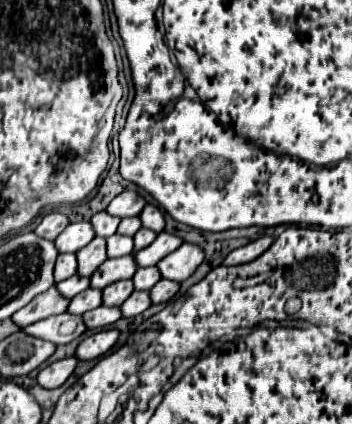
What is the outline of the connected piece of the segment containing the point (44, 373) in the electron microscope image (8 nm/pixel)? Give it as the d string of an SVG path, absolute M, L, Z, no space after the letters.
M72 356L72 358L66 358L66 360L52 362L52 364L48 364L46 368L42 368L42 370L38 372L36 382L38 382L42 388L58 388L58 386L62 386L62 384L68 380L68 376L74 372L76 362L78 362L78 360L76 360L74 356Z

